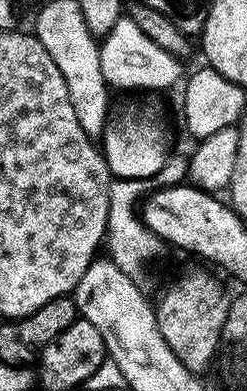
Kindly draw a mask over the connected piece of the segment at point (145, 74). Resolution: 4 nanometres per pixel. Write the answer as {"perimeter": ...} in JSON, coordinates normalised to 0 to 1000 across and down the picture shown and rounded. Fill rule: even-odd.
{"perimeter":[[[494,41],[462,72],[405,107],[405,161],[413,194],[441,223],[486,230],[664,230],[729,199],[733,151],[688,143],[660,123],[640,123],[623,102],[579,87],[559,61],[514,41]]]}

